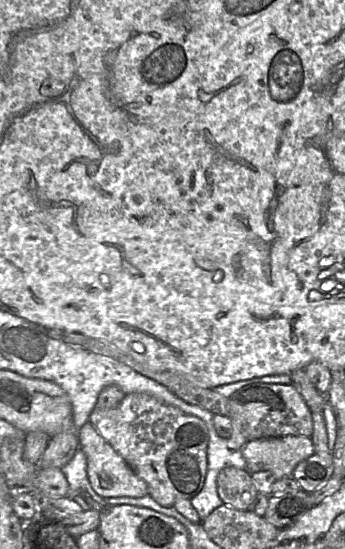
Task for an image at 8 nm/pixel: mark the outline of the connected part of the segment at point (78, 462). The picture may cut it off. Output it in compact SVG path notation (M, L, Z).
M80 449L76 451L70 461L60 470L68 482L70 493L82 496L92 509L99 509L103 505L132 505L136 507L149 508L159 513L162 513L162 511L164 512L164 506L159 505L150 495L143 497L103 498L96 494L87 477L86 455Z

